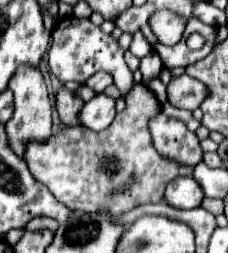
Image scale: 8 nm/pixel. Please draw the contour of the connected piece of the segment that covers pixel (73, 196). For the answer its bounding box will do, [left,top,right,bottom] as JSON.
[24,84,192,216]

